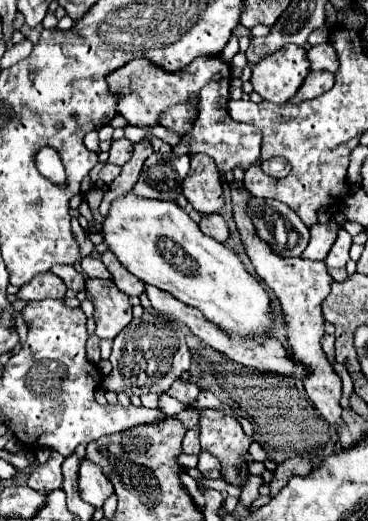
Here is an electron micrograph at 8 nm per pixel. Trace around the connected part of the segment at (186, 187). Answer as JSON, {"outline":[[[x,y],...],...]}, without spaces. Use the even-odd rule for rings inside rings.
{"outline":[[[191,155],[191,171],[183,181],[183,195],[201,215],[217,213],[225,205],[221,173],[207,155]]]}

